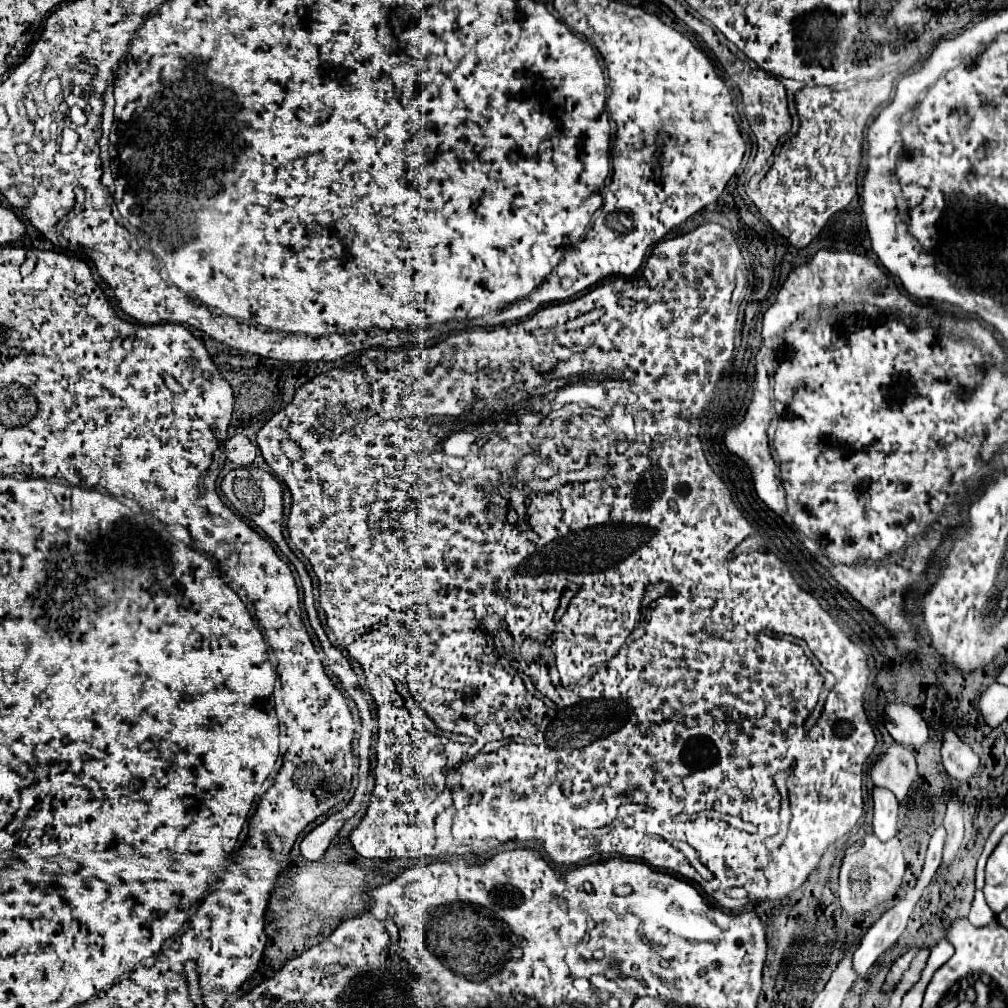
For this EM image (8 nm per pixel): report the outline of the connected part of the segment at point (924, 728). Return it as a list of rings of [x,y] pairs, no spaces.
[[[890,702],[886,706],[884,724],[890,736],[902,746],[920,748],[928,742],[928,724],[920,716],[920,712],[908,704]]]

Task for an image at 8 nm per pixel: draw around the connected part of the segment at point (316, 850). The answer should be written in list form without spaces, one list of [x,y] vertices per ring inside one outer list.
[[[360,782],[360,786],[356,788],[356,794],[352,796],[352,800],[346,804],[346,808],[342,808],[340,812],[330,814],[320,826],[316,826],[314,830],[310,830],[302,842],[300,842],[300,852],[306,860],[320,860],[322,854],[326,852],[330,840],[336,836],[336,832],[342,828],[342,824],[352,818],[360,806],[362,806],[362,798],[366,794],[366,782]]]

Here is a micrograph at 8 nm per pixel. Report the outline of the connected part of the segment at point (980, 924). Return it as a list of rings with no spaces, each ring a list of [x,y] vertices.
[[[976,890],[976,896],[974,896],[974,902],[972,902],[972,910],[970,910],[968,920],[970,920],[976,928],[984,928],[984,926],[988,926],[990,922],[994,922],[994,918],[996,918],[996,916],[994,916],[994,912],[988,908],[982,890]]]

